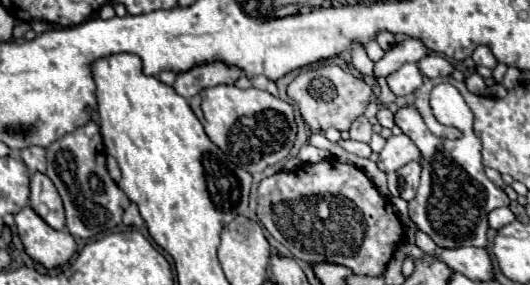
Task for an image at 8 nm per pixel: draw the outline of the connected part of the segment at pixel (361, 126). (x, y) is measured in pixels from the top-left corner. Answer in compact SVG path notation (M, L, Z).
M361 115L359 119L353 121L349 133L351 133L351 139L355 139L355 141L363 141L363 143L369 143L369 141L371 141L371 135L373 135L373 129L371 129L371 123L367 121L367 117Z

